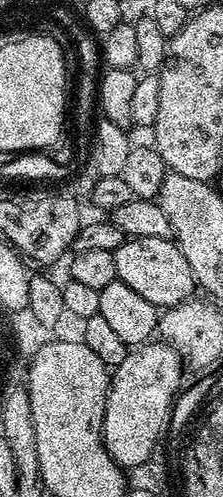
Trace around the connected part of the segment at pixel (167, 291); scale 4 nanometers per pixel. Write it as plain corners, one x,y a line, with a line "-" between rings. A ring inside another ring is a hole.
127,238
113,253
117,278
124,281
124,285
136,289
136,293
140,293
140,297
152,301
152,305
156,305
160,309
169,309
186,302
195,294
196,284
192,265
188,265
188,257
184,257
184,253
173,238

